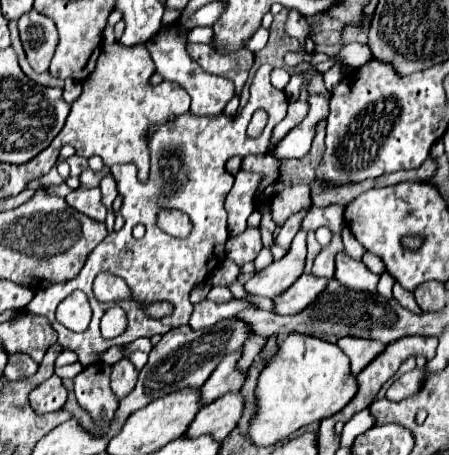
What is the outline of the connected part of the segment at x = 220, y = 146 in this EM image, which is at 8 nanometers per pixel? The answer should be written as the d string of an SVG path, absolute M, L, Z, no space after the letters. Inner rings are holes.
M261 66L255 74L255 80L251 84L251 98L247 106L237 114L235 118L227 118L225 114L217 116L217 120L197 120L191 112L187 112L183 118L177 118L173 124L165 124L165 128L157 128L153 132L149 148L151 148L151 174L145 184L137 180L137 166L135 164L117 164L111 166L111 176L117 182L119 194L123 194L123 206L121 214L125 218L125 226L109 234L87 258L83 270L79 276L71 282L53 284L45 290L39 290L33 300L25 306L27 312L49 318L51 326L59 334L59 344L67 350L73 350L79 354L79 360L83 366L89 366L91 362L99 360L99 354L107 350L109 346L121 346L135 338L153 334L165 334L175 326L187 324L193 314L193 304L189 300L189 292L205 282L205 278L215 270L219 258L225 258L225 242L229 240L227 230L227 212L225 212L225 198L233 186L233 176L225 170L225 162L231 156L249 156L249 154L265 154L269 146L271 130L285 118L287 112L287 94L283 90L277 90L271 84L271 66ZM257 108L265 108L269 112L269 122L259 138L247 138L245 130L247 124ZM159 208L179 208L183 210L191 222L193 230L187 238L175 238L165 234L155 224L155 214ZM135 224L145 224L147 232L141 240L135 240L131 230ZM99 272L111 272L115 276L121 276L131 292L135 302L127 302L121 306L127 306L127 328L121 336L115 340L105 340L99 336L99 320L103 318L105 310L111 308L111 304L103 304L95 298L91 286L93 278ZM73 290L83 290L89 298L89 304L93 308L91 324L85 332L73 332L61 326L55 320L55 308L57 304L67 298ZM155 300L169 300L175 310L171 316L163 320L153 320L143 314L141 306L137 302L155 302Z

